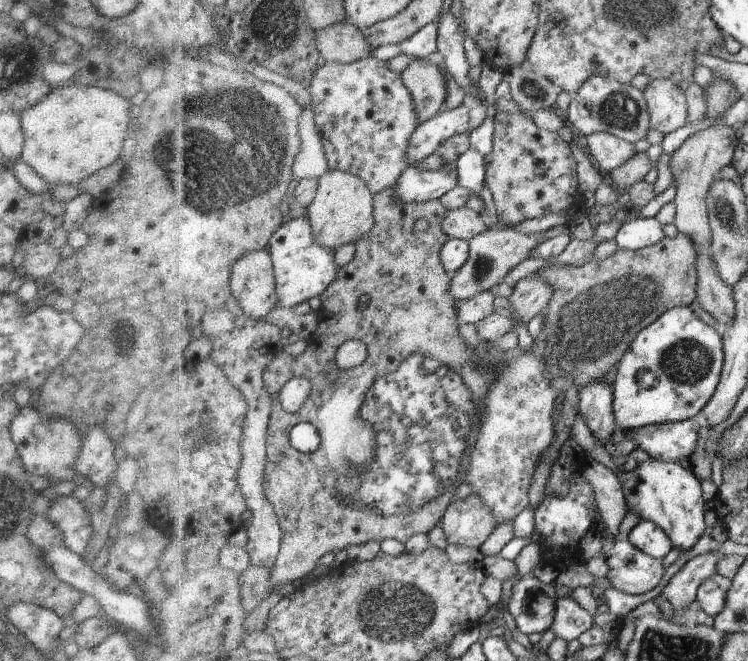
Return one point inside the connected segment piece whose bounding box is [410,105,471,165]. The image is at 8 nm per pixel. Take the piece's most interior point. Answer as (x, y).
(431, 134)

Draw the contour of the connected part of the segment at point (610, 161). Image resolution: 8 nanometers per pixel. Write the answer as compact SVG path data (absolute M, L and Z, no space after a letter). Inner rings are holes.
M596 132L586 137L590 157L602 174L608 175L624 162L628 162L636 149L630 142L620 139L610 132Z

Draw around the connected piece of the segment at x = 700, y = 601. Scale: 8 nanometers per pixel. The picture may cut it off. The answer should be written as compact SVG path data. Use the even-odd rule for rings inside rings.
M718 573L706 578L697 590L697 608L715 618L725 606L726 594L730 591L730 586L732 586L732 579Z

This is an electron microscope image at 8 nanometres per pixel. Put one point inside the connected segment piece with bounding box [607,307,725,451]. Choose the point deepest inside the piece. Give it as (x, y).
(672, 368)

